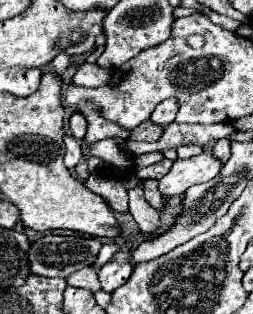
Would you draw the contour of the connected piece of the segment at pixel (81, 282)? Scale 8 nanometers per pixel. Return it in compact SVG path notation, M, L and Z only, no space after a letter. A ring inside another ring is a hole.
M83 267L83 271L77 271L75 275L71 275L71 277L67 279L67 283L73 285L73 287L87 289L87 291L91 291L91 293L97 293L97 291L101 289L95 267Z

